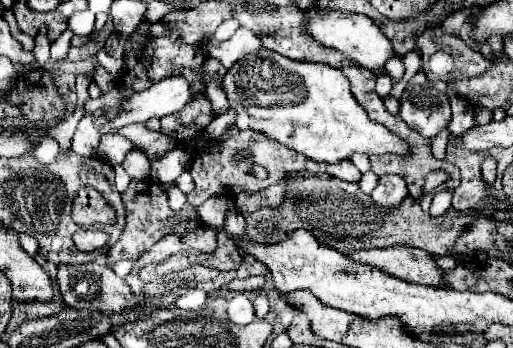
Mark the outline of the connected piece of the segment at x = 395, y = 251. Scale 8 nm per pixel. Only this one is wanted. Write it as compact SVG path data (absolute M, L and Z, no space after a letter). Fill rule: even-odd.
M389 246L373 250L353 250L347 252L359 264L375 266L395 278L411 284L431 284L439 286L443 270L435 266L431 256L413 246Z

